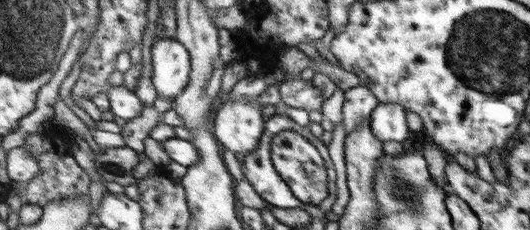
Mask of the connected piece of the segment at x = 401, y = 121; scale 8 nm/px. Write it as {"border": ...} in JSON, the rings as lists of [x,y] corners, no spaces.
{"border":[[[379,103],[371,114],[371,125],[380,142],[397,143],[408,139],[411,128],[403,104]]]}

